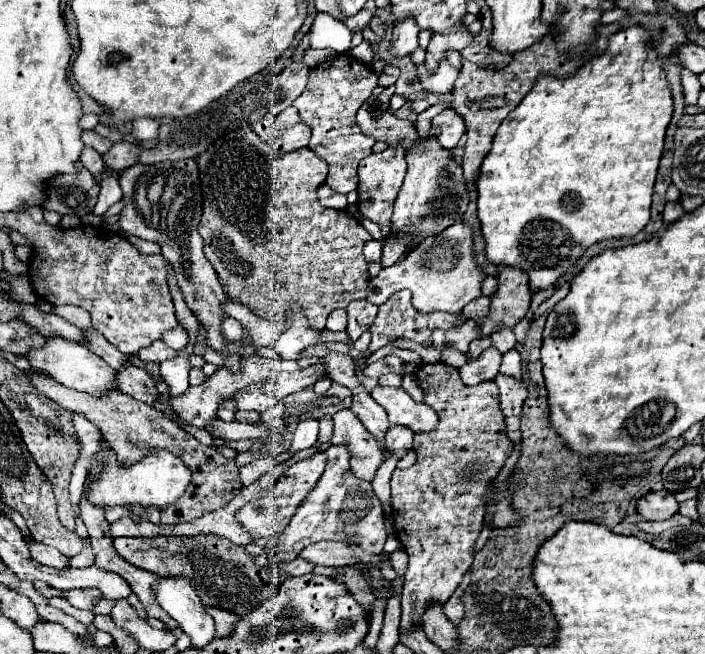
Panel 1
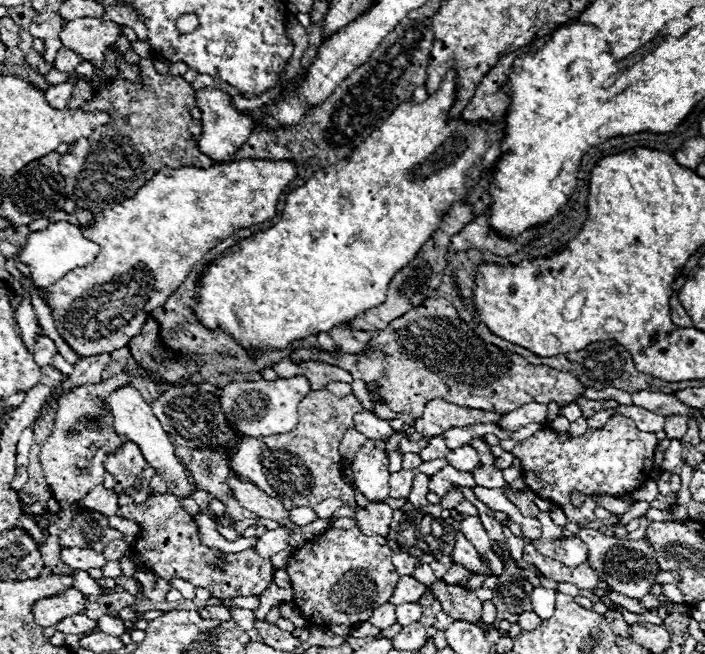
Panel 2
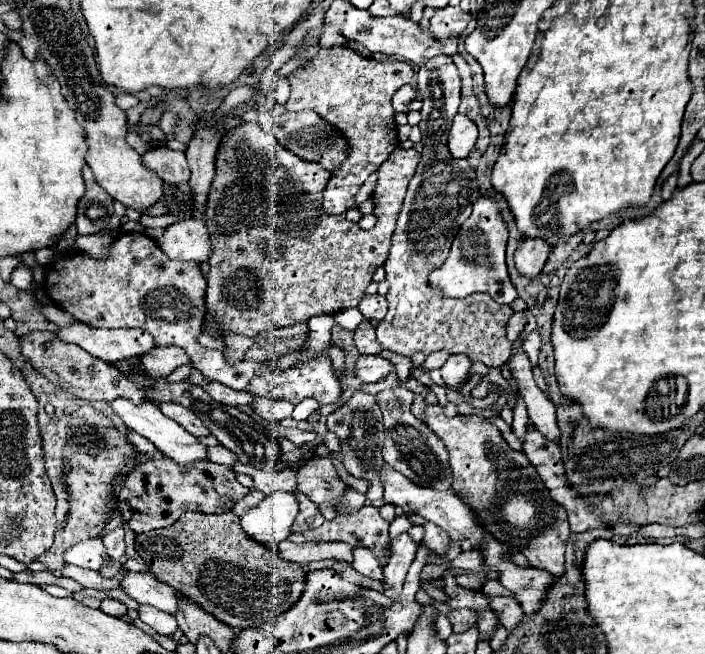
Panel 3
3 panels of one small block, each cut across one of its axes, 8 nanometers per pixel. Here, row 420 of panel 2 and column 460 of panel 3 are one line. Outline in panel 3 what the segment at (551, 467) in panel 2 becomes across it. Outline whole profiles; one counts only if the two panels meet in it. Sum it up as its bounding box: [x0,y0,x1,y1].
[448,608,478,632]

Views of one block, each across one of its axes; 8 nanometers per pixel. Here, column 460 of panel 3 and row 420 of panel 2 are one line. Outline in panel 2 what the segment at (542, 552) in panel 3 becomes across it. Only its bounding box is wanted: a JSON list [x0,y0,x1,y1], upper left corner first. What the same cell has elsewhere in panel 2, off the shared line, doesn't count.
[414,400,504,436]

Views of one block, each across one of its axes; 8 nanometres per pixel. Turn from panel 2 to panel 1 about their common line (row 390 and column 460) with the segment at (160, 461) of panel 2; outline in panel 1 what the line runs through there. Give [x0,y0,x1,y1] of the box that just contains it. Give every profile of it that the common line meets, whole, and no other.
[434,108,466,148]

